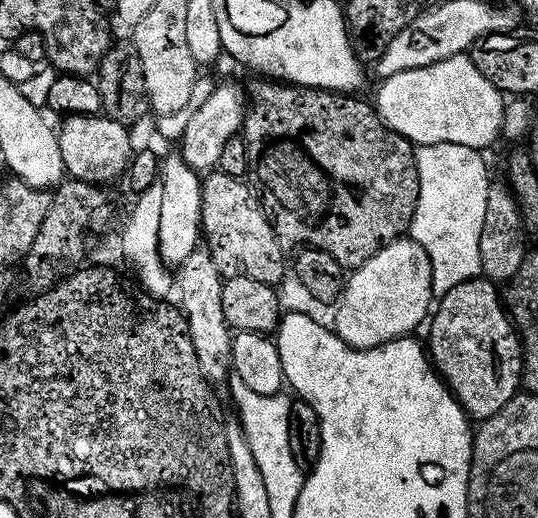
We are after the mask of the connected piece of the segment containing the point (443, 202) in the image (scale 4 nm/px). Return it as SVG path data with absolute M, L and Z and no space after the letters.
M430 143L417 145L415 166L419 178L419 200L409 224L409 237L418 242L431 259L432 292L435 297L444 296L456 285L475 279L480 273L481 255L479 239L482 234L483 219L486 218L486 201L492 178L479 149L462 146L461 143Z

